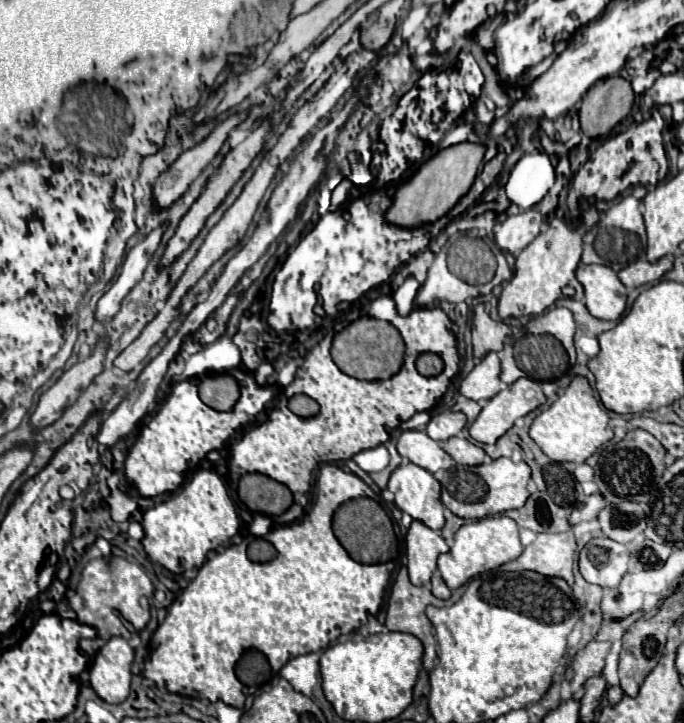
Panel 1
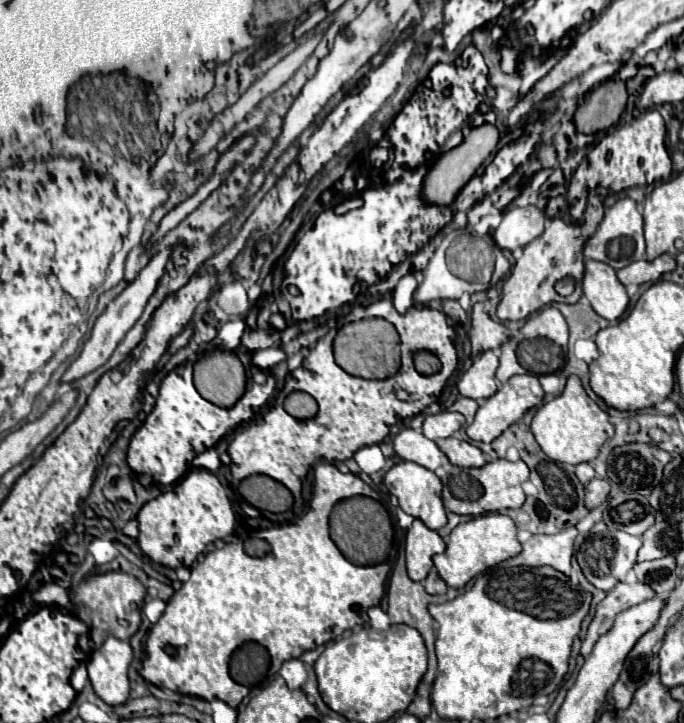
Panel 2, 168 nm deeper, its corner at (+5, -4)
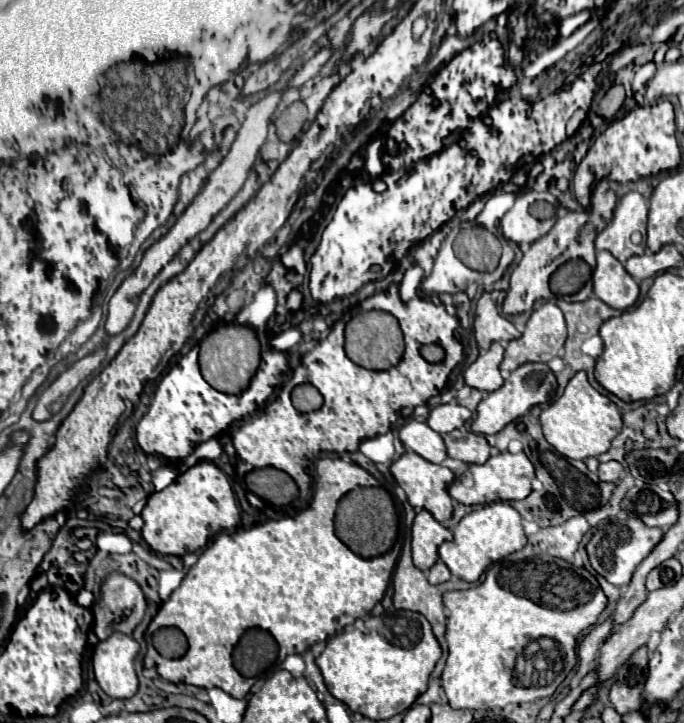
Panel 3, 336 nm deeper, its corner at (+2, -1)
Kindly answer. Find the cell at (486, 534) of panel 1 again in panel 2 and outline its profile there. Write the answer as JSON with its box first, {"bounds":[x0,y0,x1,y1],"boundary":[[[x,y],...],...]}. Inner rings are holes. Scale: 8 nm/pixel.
{"bounds":[433,512,521,588],"boundary":[[[491,512],[491,514],[475,516],[475,518],[459,524],[457,528],[453,528],[453,532],[449,534],[447,550],[443,554],[433,556],[433,562],[435,562],[439,576],[451,588],[463,588],[469,580],[473,580],[483,570],[487,570],[507,558],[513,558],[519,552],[521,552],[521,544],[517,540],[517,526],[513,524],[513,520],[505,514]]]}

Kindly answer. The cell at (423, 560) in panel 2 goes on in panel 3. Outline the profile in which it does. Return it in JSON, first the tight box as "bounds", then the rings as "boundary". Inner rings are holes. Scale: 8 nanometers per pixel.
{"bounds":[412,511,452,571],"boundary":[[[420,511],[412,525],[412,559],[420,571],[428,571],[438,561],[438,545],[450,541],[452,533],[428,511]]]}

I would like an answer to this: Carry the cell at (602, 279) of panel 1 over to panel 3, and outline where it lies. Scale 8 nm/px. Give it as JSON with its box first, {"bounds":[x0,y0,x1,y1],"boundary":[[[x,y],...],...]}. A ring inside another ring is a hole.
{"bounds":[592,251,640,311],"boundary":[[[604,251],[596,253],[596,261],[598,265],[592,273],[596,297],[602,299],[612,309],[624,311],[632,307],[640,291],[638,291],[636,281],[622,267],[622,263]]]}

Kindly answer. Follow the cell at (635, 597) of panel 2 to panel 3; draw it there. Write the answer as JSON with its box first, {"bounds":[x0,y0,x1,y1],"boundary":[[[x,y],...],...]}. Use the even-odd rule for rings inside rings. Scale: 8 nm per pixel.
{"bounds":[576,617,614,679],"boundary":[[[608,617],[604,623],[596,625],[588,635],[584,635],[584,639],[582,639],[579,646],[579,665],[576,671],[576,675],[579,679],[582,679],[584,675],[592,669],[592,661],[596,659],[598,647],[600,647],[602,641],[610,635],[612,625],[614,625],[614,619]]]}

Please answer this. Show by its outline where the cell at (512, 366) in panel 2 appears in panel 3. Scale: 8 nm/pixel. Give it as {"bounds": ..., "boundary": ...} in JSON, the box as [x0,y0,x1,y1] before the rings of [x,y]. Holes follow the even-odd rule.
{"bounds":[500,299,566,373],"boundary":[[[552,299],[540,301],[535,305],[534,311],[526,323],[524,333],[518,339],[512,339],[508,343],[504,361],[500,363],[500,371],[510,373],[524,363],[538,363],[538,361],[548,363],[550,359],[554,359],[560,353],[560,349],[564,347],[564,341],[566,341],[566,323],[564,323],[564,315],[562,315],[560,307]]]}

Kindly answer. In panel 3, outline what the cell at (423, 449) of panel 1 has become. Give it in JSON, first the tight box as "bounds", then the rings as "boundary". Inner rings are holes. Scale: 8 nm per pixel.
{"bounds":[400,421,446,463],"boundary":[[[410,421],[400,429],[400,441],[406,449],[418,453],[426,461],[442,463],[446,459],[446,447],[440,433],[432,431],[426,423]]]}

